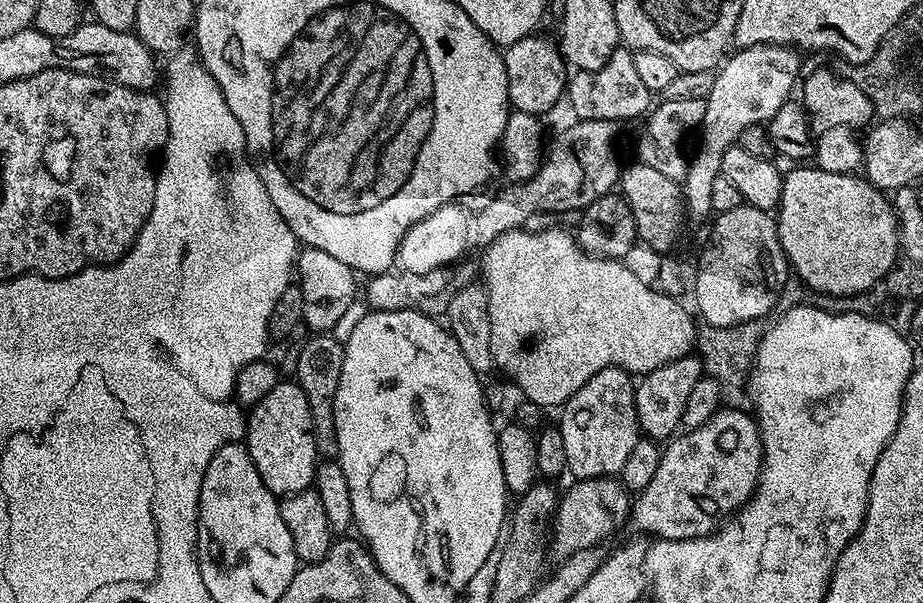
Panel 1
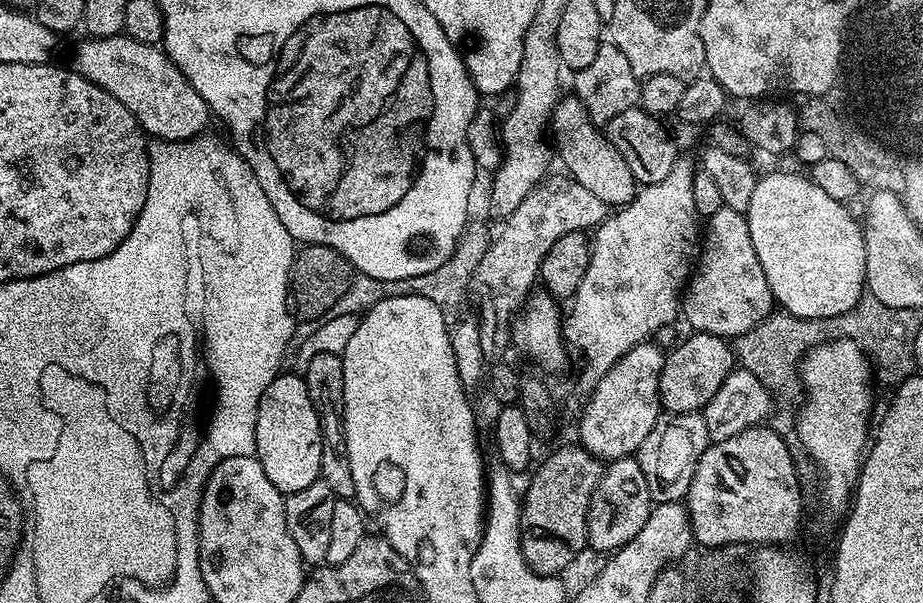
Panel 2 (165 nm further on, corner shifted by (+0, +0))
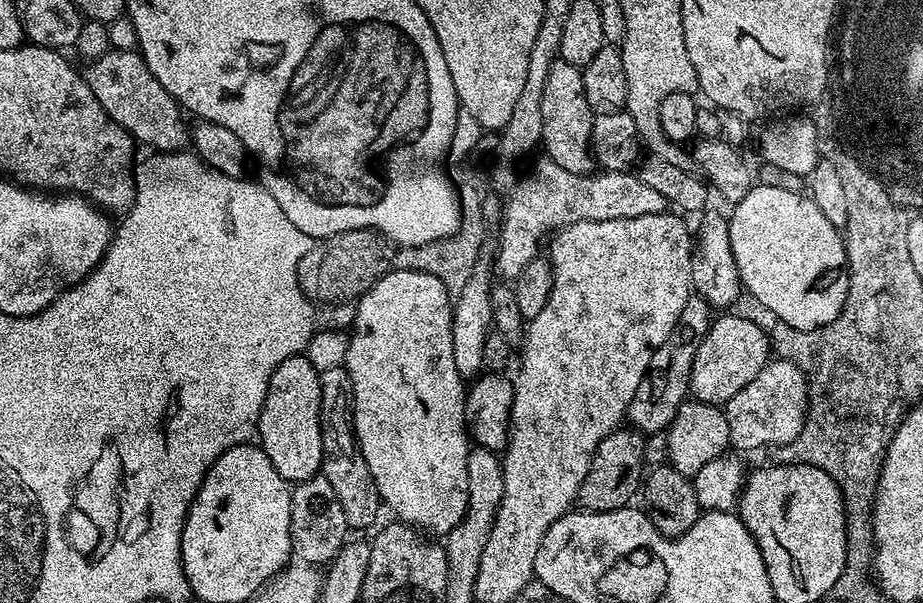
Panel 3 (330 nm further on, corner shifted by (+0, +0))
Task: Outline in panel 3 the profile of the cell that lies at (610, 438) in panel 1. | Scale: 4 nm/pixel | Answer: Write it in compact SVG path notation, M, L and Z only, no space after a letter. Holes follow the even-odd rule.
M689 296L686 306L682 306L680 322L662 342L658 350L654 350L654 358L650 358L648 372L642 378L638 390L628 407L627 423L637 432L645 434L660 434L672 425L674 414L678 414L678 406L682 406L689 395L690 366L696 353L699 340L706 338L708 327L712 325L714 309L701 296Z

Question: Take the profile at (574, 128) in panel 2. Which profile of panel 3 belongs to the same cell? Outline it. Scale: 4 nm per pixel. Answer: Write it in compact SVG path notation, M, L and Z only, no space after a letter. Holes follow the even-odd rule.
M556 59L546 74L546 90L542 90L542 148L547 159L558 162L558 166L570 170L572 174L589 175L594 168L591 150L592 121L594 109L584 97L581 69L570 66L570 62Z

